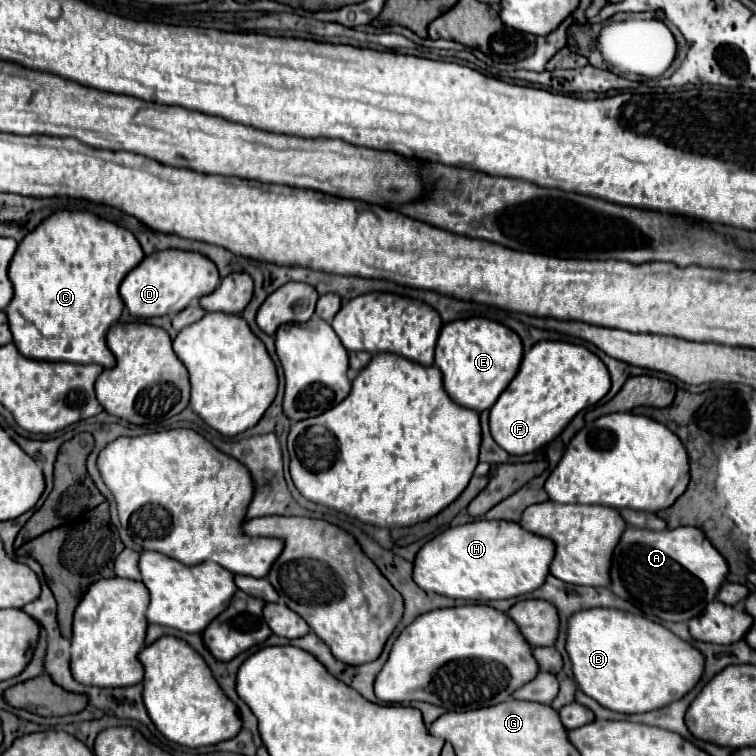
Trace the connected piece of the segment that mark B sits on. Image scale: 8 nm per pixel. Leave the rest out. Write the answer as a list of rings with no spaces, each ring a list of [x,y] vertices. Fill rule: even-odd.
[[[586,609],[568,621],[566,649],[580,689],[618,713],[646,713],[682,699],[704,673],[704,655],[670,629],[620,609]]]

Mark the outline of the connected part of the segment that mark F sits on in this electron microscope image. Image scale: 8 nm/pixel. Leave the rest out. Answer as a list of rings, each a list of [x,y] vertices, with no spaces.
[[[540,341],[524,355],[518,375],[490,409],[492,437],[510,455],[532,453],[556,439],[576,413],[598,403],[608,391],[610,375],[606,365],[584,345]]]

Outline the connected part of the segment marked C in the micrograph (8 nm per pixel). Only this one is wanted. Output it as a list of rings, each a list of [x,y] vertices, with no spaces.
[[[56,211],[52,213],[50,217],[46,217],[30,235],[26,235],[20,243],[18,243],[18,249],[10,261],[10,269],[8,269],[8,275],[10,275],[10,281],[14,285],[14,297],[12,301],[8,303],[8,307],[4,309],[6,315],[8,315],[8,321],[10,321],[10,331],[14,335],[14,343],[18,347],[18,351],[30,359],[42,359],[42,361],[68,361],[68,363],[98,363],[102,367],[114,367],[114,355],[112,351],[108,349],[106,345],[106,333],[110,329],[112,323],[118,321],[118,317],[122,315],[122,309],[124,309],[124,303],[122,303],[122,297],[118,293],[118,287],[122,283],[122,279],[126,277],[126,273],[130,269],[134,269],[140,261],[144,259],[144,253],[142,253],[142,247],[138,243],[138,239],[134,237],[134,233],[130,229],[124,229],[112,221],[106,221],[90,211]]]

